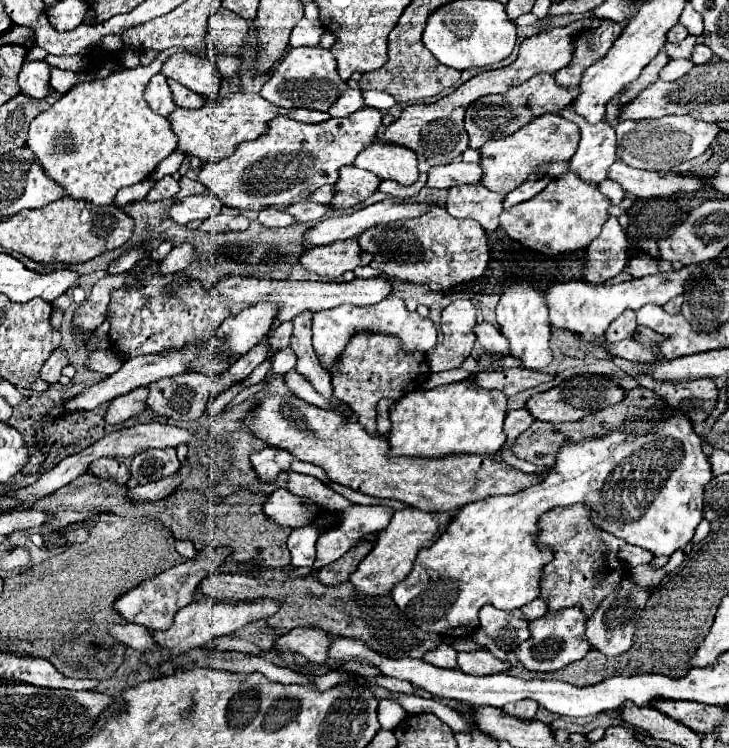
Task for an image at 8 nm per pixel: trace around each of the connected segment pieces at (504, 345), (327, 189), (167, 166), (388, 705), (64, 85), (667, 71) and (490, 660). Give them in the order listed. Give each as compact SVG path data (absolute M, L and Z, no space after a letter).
M478 322L474 326L474 332L476 332L476 338L486 354L508 356L508 342L504 340L504 334L498 328L494 328L488 322Z
M322 186L318 190L314 190L314 194L310 196L310 200L316 200L320 204L328 204L334 196L334 186Z
M178 150L172 152L172 154L164 158L164 160L156 166L152 178L154 178L154 180L160 180L160 178L163 178L165 175L172 175L174 172L178 172L182 160L184 160L184 154L182 154L182 152L178 152Z
M385 698L379 701L377 716L381 728L393 730L398 722L405 720L405 718L401 717L405 717L406 712L400 704L394 702L394 700L390 700L390 698Z
M50 66L50 84L54 90L58 92L68 92L72 86L76 86L78 82L84 82L86 76L80 72L70 72L70 70L62 70L56 66Z
M670 60L666 64L666 68L660 72L660 78L666 80L666 82L674 82L678 78L682 78L684 74L688 74L688 70L692 68L694 64L690 60Z
M476 650L476 652L460 652L458 668L466 674L500 674L508 670L508 664L494 658L488 650Z

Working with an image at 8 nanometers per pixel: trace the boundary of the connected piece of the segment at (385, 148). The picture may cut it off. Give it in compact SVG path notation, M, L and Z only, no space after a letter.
M380 140L368 144L368 148L356 156L354 166L370 170L382 180L396 180L404 186L416 182L418 178L416 152L400 144L388 144Z

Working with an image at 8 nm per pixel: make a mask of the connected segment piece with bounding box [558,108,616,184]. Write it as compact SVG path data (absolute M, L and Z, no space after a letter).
M564 108L558 112L566 120L572 120L580 128L580 144L576 154L570 160L570 170L588 184L598 184L606 180L610 164L616 160L616 134L614 128L606 122L588 124L584 118L576 116L572 110Z

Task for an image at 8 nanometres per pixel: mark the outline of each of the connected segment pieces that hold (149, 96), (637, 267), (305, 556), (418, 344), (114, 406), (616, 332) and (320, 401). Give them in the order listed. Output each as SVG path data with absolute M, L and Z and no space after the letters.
M162 74L152 76L152 80L148 82L148 86L144 90L144 98L156 114L166 116L166 118L178 108L176 102L172 100L172 90L168 90L166 76L162 76Z
M640 256L640 258L630 260L630 264L626 266L626 270L634 278L644 278L644 276L650 276L650 274L658 272L658 260L652 258L652 256Z
M310 522L302 528L294 528L288 538L288 550L292 554L292 566L312 566L316 558L316 540L320 536L320 526Z
M388 298L388 300L382 300L378 304L362 306L362 308L344 304L344 306L314 314L314 320L312 320L312 346L316 350L316 356L322 364L322 368L326 368L326 370L336 368L336 362L338 362L340 354L344 352L348 340L356 332L394 334L396 338L400 338L402 348L406 348L408 352L414 350L414 352L426 354L436 344L436 328L432 324L432 320L430 318L420 318L416 312L408 312L406 306L404 306L404 300Z
M136 388L132 392L112 400L112 404L108 406L108 412L106 412L106 422L120 424L132 416L138 416L140 412L146 410L144 400L148 400L148 388Z
M626 310L620 314L620 318L616 318L610 326L608 326L608 332L604 334L608 342L620 342L624 338L630 338L632 332L636 328L636 312L632 310Z
M290 370L290 372L286 374L286 384L288 384L288 388L290 388L298 398L306 400L308 404L318 406L318 408L332 408L332 406L328 404L328 400L324 400L324 398L308 384L308 380L306 380L302 374Z

